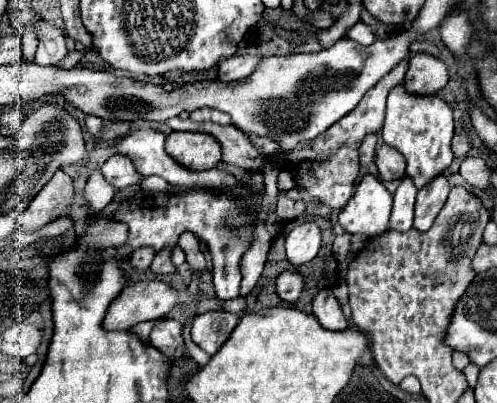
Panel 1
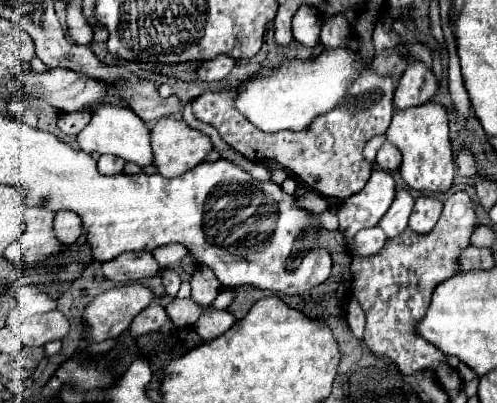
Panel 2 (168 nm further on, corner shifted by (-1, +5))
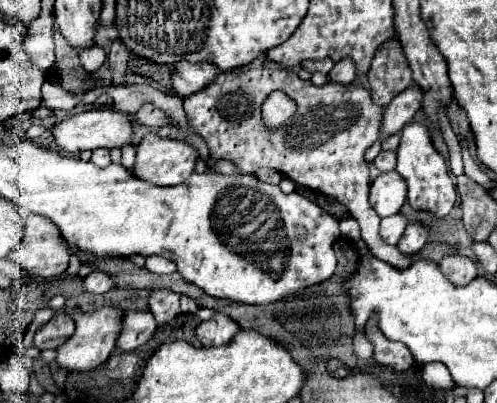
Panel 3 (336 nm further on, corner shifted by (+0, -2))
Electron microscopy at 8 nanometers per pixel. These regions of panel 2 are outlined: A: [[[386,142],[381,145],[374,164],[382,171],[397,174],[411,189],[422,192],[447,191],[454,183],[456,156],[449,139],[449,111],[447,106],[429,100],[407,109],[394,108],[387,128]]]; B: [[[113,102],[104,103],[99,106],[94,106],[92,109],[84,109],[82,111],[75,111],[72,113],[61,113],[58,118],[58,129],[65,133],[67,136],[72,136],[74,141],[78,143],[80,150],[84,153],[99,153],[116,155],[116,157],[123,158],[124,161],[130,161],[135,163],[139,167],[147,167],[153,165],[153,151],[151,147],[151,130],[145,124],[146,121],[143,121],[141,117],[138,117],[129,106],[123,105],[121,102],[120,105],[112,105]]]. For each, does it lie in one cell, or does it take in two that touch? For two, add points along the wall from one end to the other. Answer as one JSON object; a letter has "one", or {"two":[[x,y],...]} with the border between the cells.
{"A":{"two":[[386,142],[390,142],[400,153],[401,160],[397,173]]},"B":{"two":[[91,109],[90,120],[73,137]]}}

